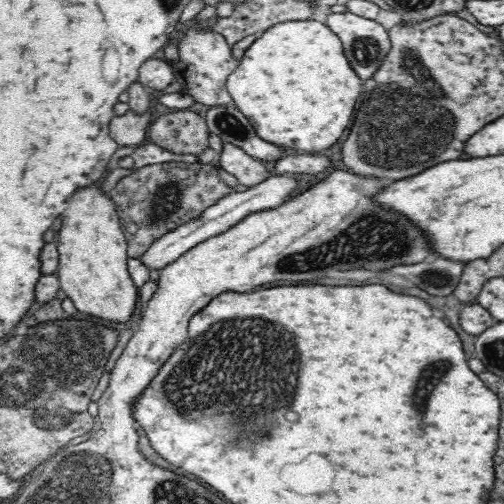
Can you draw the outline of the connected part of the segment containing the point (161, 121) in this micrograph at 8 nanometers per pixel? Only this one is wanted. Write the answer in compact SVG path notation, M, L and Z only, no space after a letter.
M190 110L168 112L148 126L148 140L172 154L200 156L206 148L210 148L210 134L206 118L200 118Z

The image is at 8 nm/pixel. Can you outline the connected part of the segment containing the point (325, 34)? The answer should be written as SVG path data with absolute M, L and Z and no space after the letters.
M290 20L276 24L258 36L240 60L238 70L230 74L226 86L238 110L250 120L262 140L294 152L312 154L326 150L340 140L354 114L362 82L364 80L350 66L344 44L334 30L316 20Z

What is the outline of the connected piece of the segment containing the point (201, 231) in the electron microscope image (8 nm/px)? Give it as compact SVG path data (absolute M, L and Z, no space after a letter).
M272 174L268 180L264 180L262 184L254 186L254 188L246 188L240 192L232 192L226 198L218 200L214 206L206 208L198 218L178 226L172 232L166 232L158 242L154 242L154 246L150 246L146 250L146 254L140 258L144 262L144 266L148 266L150 270L164 270L168 264L176 262L182 254L186 254L188 250L192 250L194 246L198 246L200 242L218 236L222 232L226 232L228 228L234 228L238 222L242 222L246 216L250 214L258 214L260 210L270 210L270 208L278 208L280 204L284 204L286 200L290 200L292 190L298 186L296 178L292 174Z

